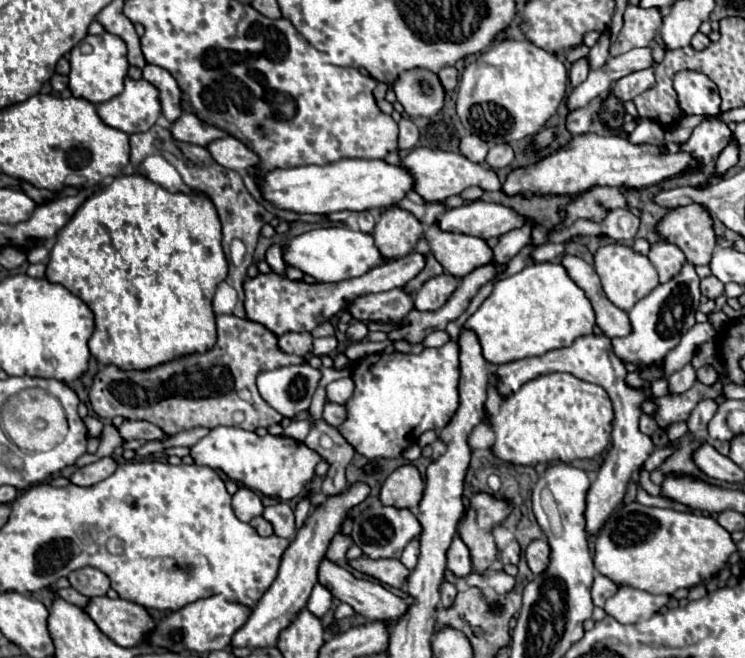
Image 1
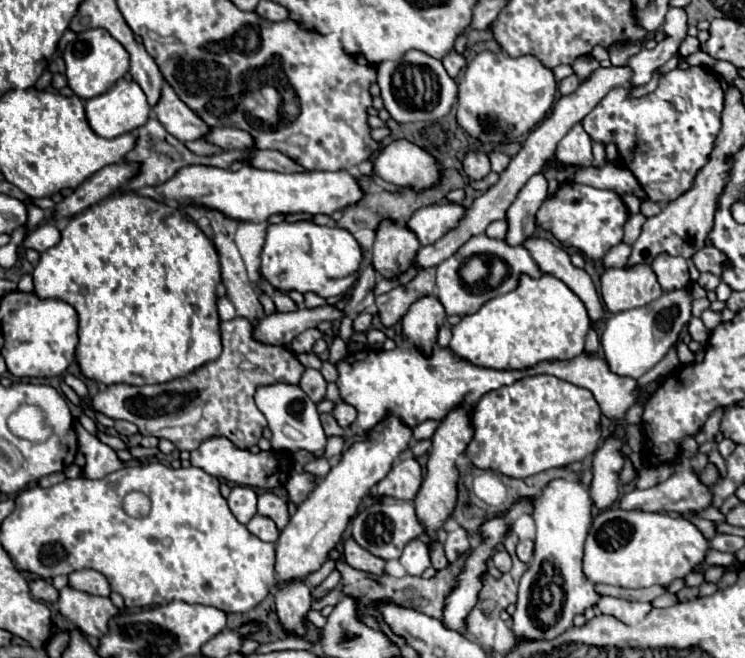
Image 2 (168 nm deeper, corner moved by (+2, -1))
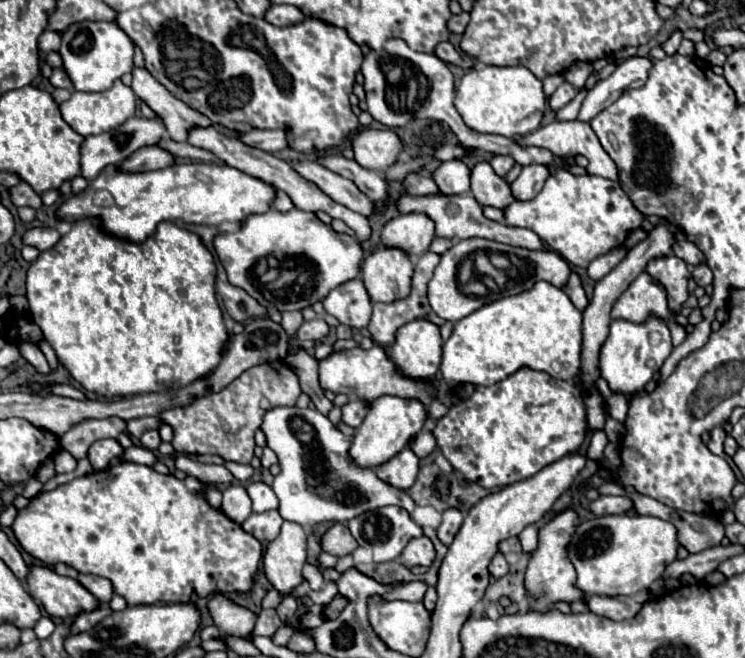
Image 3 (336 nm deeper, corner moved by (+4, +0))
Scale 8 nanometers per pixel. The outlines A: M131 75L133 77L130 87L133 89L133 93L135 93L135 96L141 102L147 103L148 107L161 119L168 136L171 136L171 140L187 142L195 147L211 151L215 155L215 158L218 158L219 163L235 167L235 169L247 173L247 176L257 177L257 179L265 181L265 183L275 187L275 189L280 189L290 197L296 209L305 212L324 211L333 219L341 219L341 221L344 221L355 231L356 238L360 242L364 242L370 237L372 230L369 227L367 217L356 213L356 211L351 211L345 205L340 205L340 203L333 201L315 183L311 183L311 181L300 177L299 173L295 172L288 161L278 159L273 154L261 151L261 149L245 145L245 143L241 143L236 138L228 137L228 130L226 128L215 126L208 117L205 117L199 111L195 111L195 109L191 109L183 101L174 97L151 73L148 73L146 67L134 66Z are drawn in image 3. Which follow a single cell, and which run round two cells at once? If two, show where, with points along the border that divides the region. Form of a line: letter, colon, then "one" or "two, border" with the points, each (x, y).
A: two, border (211, 124), (205, 127), (192, 127), (187, 132), (186, 141)

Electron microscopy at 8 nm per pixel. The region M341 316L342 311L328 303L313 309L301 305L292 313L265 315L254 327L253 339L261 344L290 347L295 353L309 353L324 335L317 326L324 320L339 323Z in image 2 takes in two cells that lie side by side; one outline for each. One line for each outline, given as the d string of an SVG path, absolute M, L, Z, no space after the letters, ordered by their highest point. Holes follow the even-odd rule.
M328 303L319 308L308 309L305 305L298 306L292 313L275 312L258 320L253 330L253 339L261 344L272 346L286 346L297 335L309 328L316 328L324 320L339 323L342 311Z
M309 328L297 335L290 344L290 349L295 353L312 352L314 344L322 338L324 334L316 328Z

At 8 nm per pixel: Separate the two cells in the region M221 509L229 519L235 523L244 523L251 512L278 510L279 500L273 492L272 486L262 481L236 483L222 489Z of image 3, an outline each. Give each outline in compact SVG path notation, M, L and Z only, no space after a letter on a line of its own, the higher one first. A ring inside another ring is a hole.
M256 481L245 483L247 493L251 498L252 509L255 513L264 513L264 511L278 510L279 500L273 492L272 486Z
M230 484L230 486L223 487L222 493L221 509L223 513L235 523L244 523L253 512L251 498L245 484Z

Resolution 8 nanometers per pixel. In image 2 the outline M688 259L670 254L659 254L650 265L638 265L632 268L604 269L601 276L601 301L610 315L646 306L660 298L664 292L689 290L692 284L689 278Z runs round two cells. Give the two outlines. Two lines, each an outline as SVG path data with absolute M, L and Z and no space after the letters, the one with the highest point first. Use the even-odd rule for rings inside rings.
M659 254L650 264L657 281L664 292L689 290L692 284L689 278L688 259L670 254Z
M651 265L604 269L600 281L601 301L610 315L646 306L664 294Z

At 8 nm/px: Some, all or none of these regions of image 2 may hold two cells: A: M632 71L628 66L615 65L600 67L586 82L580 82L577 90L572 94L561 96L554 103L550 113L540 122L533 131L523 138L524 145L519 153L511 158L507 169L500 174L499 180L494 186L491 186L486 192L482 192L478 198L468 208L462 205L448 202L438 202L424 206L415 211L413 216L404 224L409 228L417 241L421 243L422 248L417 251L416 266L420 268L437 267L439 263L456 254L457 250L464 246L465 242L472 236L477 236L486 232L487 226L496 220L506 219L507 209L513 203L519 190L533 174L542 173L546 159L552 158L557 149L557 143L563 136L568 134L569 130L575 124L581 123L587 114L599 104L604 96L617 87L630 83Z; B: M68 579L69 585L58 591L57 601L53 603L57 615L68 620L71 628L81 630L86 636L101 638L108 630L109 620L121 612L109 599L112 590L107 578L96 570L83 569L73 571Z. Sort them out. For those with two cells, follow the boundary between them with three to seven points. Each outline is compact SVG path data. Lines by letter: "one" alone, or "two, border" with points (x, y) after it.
A: two, border (466, 208), (455, 226), (432, 243), (422, 247)
B: two, border (69, 585), (86, 593), (108, 597)

